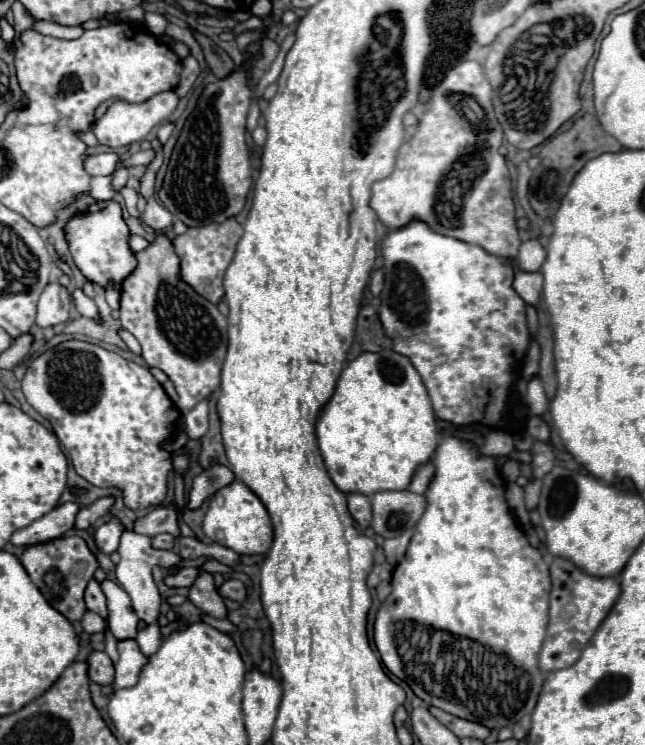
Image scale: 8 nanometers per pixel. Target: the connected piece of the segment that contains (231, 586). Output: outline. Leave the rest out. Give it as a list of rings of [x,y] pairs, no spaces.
[[[228,579],[218,591],[220,591],[222,597],[228,597],[228,599],[238,601],[238,603],[242,603],[242,601],[246,599],[246,587],[244,587],[244,583],[238,581],[238,579]]]

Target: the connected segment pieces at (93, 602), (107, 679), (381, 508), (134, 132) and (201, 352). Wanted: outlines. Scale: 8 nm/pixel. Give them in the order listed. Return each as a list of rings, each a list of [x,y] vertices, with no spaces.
[[[92,579],[86,587],[86,595],[84,595],[84,601],[86,601],[86,607],[94,613],[98,613],[100,617],[108,619],[108,607],[106,607],[106,595],[102,591],[102,587]]]
[[[96,651],[88,657],[88,675],[98,685],[112,685],[114,683],[114,663],[102,651]]]
[[[408,489],[406,491],[380,491],[370,497],[370,503],[372,503],[372,529],[376,535],[382,535],[386,539],[398,537],[406,529],[412,529],[420,521],[420,517],[426,511],[426,505],[428,505],[424,495],[412,493]]]
[[[166,91],[166,93],[158,93],[154,97],[150,97],[144,103],[128,103],[128,101],[114,101],[108,111],[96,121],[94,125],[94,135],[98,137],[100,143],[108,145],[108,147],[122,147],[122,145],[130,145],[134,141],[142,141],[156,125],[160,125],[162,121],[166,121],[170,117],[170,113],[176,109],[178,105],[178,95],[174,91]]]
[[[158,235],[148,249],[136,253],[138,267],[122,283],[120,321],[142,345],[148,367],[164,371],[176,385],[182,415],[194,409],[220,385],[220,369],[226,357],[226,317],[214,303],[198,295],[180,275],[180,259],[166,235]]]

